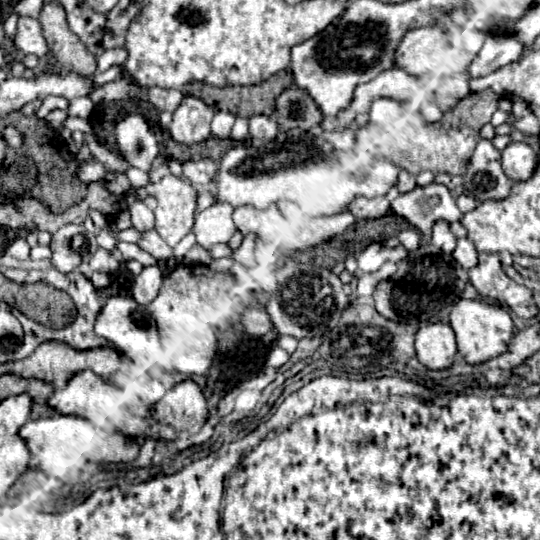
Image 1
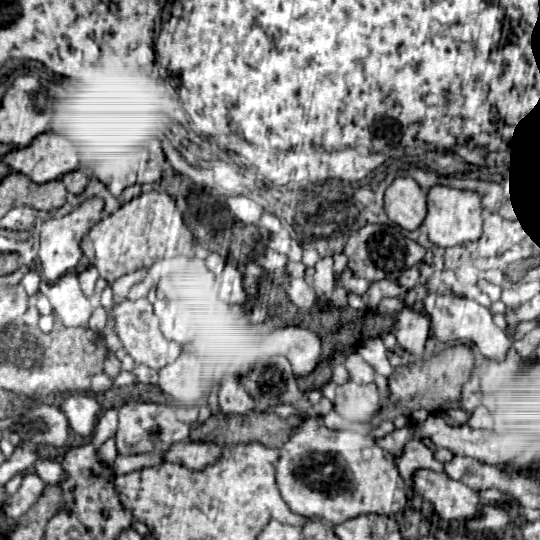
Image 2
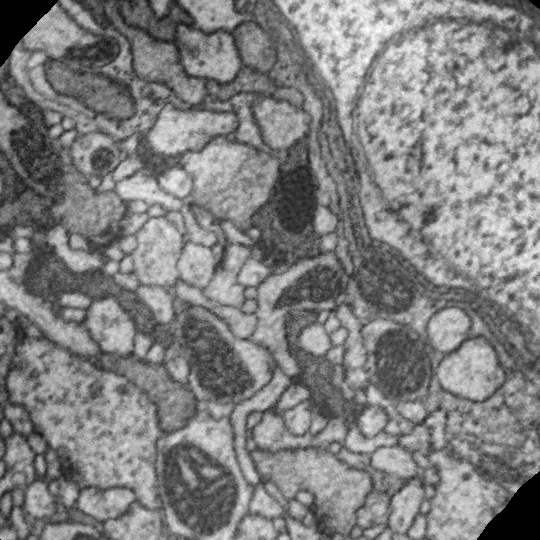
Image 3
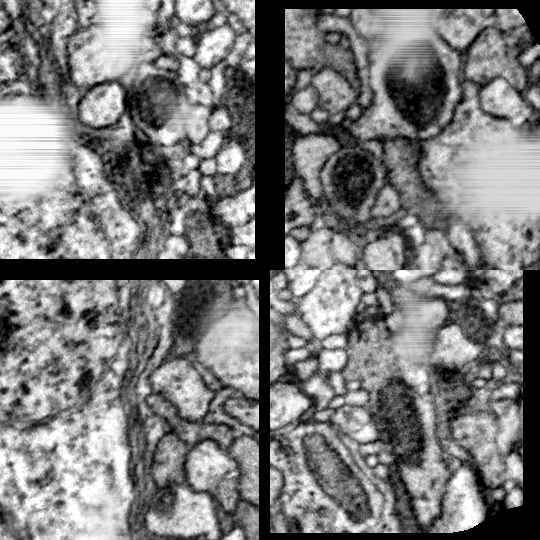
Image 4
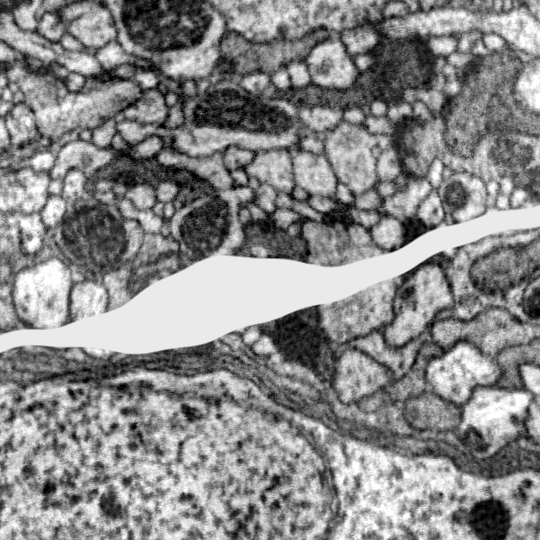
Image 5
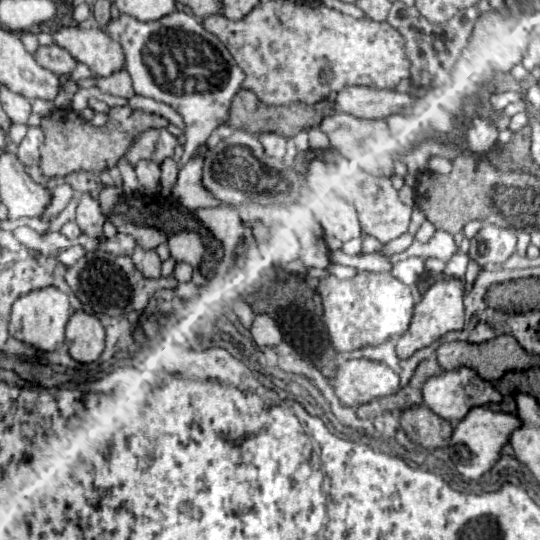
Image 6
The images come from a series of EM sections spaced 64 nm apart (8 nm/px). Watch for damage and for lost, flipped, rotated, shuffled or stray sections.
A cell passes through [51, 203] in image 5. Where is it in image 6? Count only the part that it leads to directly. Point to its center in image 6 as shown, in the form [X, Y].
[70, 256]

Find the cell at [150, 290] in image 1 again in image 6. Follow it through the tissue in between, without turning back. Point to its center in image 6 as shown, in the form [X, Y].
[410, 271]

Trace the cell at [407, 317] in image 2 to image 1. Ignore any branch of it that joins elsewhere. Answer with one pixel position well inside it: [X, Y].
[441, 237]

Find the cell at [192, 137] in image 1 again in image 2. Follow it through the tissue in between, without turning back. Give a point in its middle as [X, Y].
[143, 427]

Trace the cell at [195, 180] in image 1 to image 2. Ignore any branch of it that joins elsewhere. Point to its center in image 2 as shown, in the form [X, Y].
[181, 380]

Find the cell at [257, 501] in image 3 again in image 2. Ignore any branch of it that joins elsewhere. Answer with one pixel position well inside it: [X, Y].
[416, 455]

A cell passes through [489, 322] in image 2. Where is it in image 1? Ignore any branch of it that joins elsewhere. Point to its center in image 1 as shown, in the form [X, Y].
[519, 161]

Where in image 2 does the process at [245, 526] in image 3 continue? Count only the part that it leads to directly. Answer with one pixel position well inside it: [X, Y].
[450, 500]

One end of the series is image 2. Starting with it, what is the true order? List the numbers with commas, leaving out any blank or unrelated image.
2, 4, 6, 3, 5, 1

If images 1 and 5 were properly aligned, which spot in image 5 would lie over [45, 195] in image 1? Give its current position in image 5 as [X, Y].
[482, 139]

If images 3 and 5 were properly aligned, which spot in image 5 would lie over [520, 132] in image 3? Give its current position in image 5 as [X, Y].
[176, 525]

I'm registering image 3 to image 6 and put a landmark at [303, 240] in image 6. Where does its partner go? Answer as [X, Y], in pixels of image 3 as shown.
[236, 269]

